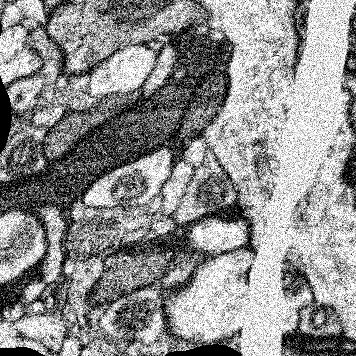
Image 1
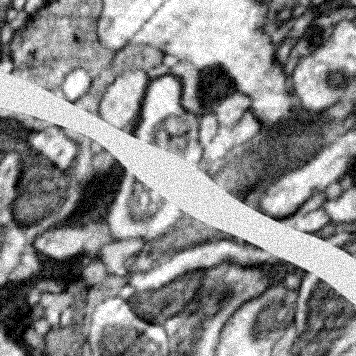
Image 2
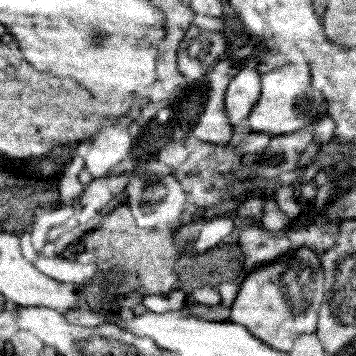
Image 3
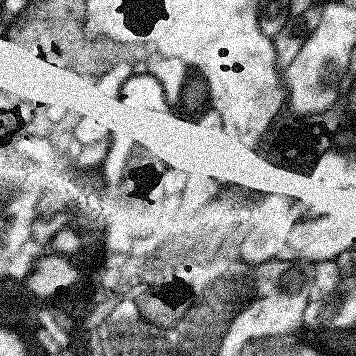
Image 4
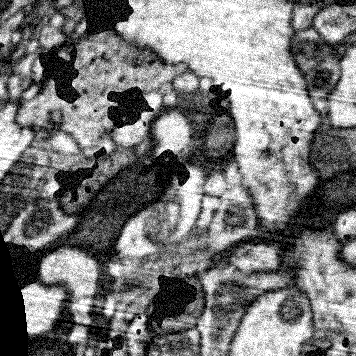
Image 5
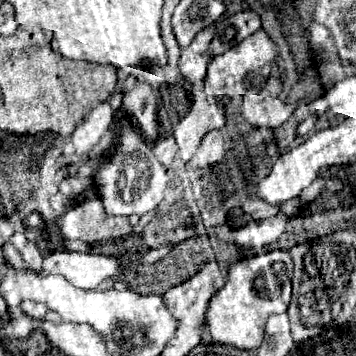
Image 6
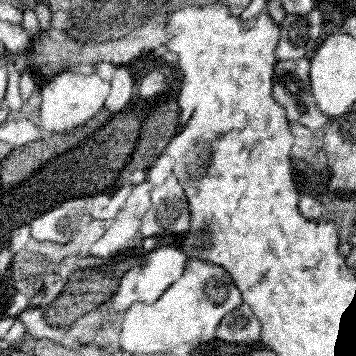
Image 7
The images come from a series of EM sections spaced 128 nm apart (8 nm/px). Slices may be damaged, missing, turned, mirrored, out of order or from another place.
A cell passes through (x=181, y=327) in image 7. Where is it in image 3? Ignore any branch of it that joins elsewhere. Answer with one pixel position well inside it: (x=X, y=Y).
(x=277, y=302)

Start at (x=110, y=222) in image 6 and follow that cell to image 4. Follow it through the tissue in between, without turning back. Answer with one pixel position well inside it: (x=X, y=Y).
(x=67, y=241)

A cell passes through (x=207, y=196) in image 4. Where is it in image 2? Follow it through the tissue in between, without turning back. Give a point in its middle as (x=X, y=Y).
(x=233, y=108)

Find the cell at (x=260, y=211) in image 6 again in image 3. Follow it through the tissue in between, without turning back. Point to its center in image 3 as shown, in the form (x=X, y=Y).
(x=254, y=209)

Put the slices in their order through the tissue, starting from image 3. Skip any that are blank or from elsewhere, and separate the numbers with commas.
3, 6, 2, 4, 5, 1, 7

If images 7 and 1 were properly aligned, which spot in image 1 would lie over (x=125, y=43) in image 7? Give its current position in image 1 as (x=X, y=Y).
(x=182, y=12)

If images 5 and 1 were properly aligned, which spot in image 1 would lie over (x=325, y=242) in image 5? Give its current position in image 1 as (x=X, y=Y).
(x=326, y=214)

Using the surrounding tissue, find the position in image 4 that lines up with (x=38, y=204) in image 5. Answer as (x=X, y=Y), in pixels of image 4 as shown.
(x=21, y=204)

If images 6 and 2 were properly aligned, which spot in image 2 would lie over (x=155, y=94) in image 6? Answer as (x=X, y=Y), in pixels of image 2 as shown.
(x=193, y=78)

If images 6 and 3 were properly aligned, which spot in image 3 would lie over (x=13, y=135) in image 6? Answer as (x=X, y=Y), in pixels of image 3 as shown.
(x=32, y=147)

